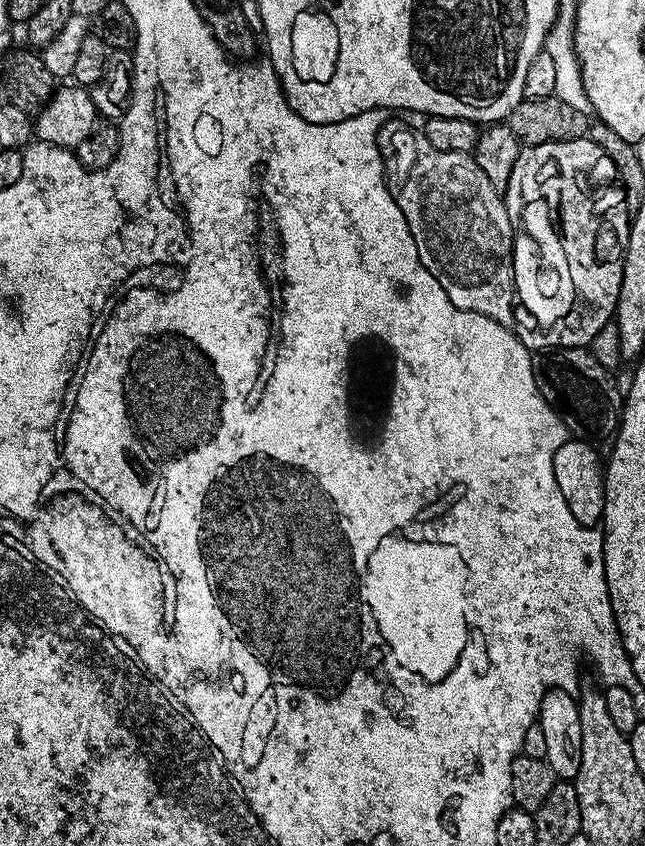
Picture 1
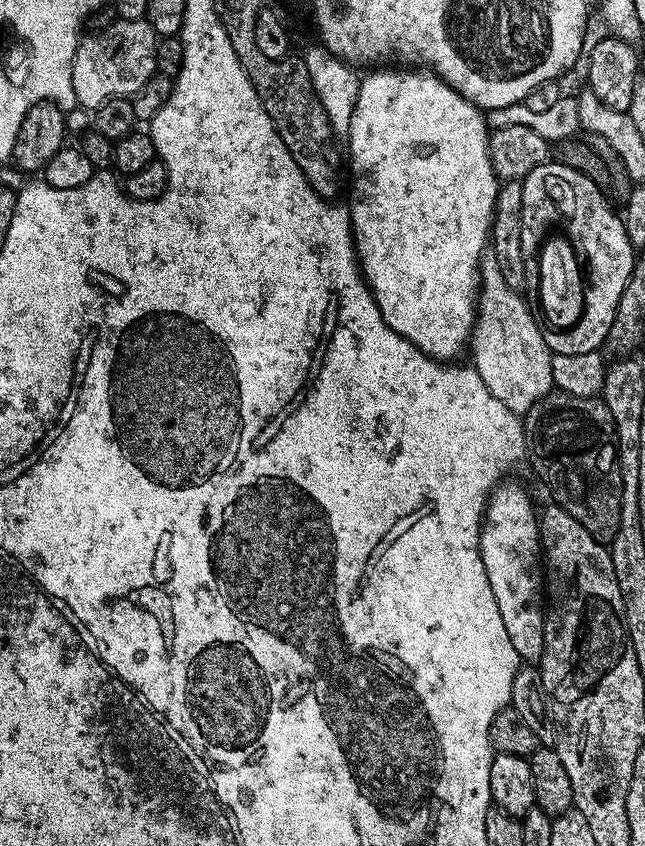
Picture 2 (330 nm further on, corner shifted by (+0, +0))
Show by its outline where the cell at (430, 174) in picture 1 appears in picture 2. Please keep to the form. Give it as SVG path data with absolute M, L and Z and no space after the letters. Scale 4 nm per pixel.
M488 254L480 262L480 291L475 299L476 323L470 341L471 363L486 382L490 394L512 412L528 412L541 398L553 391L552 357L544 337L544 328L536 325L521 293L506 286L496 257Z

